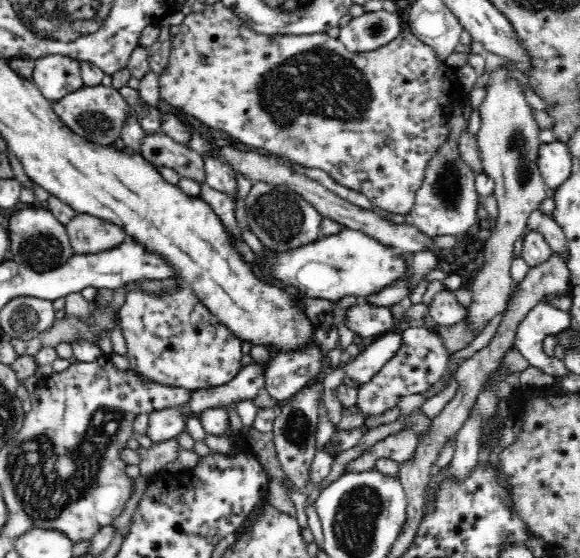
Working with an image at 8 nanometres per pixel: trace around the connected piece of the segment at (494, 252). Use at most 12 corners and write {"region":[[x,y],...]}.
{"region":[[504,65],[476,134],[496,227],[463,317],[476,336],[505,312],[514,241],[546,197],[540,128]]}

